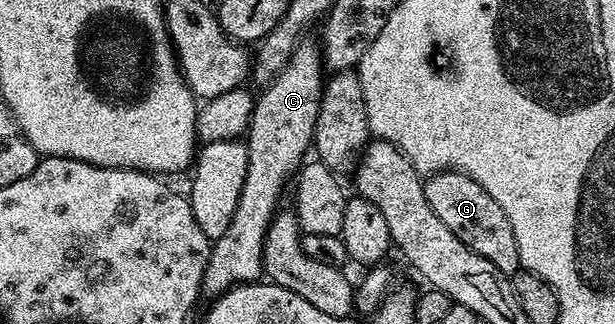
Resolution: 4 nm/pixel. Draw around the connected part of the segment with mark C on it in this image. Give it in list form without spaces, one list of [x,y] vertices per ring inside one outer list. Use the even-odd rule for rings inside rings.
[[[302,40],[291,52],[287,64],[272,82],[264,87],[260,95],[256,95],[253,103],[253,116],[247,129],[247,180],[243,180],[243,192],[239,192],[239,204],[235,208],[235,216],[231,218],[231,225],[223,236],[219,236],[212,243],[207,260],[205,275],[201,281],[202,291],[209,296],[216,296],[230,290],[232,286],[243,286],[258,281],[262,277],[265,265],[263,264],[263,248],[269,225],[273,222],[274,214],[278,213],[282,205],[281,193],[285,190],[285,181],[292,179],[306,161],[307,155],[313,146],[313,133],[319,116],[319,104],[323,89],[323,59],[321,47],[316,41]]]

